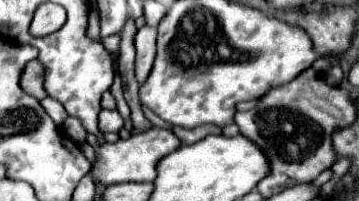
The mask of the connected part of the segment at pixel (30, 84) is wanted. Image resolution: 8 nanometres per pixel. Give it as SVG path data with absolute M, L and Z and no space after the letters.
M32 60L26 64L22 78L20 78L20 86L34 98L42 100L48 98L46 90L44 90L44 66L40 60Z

